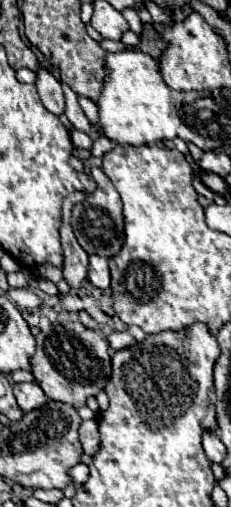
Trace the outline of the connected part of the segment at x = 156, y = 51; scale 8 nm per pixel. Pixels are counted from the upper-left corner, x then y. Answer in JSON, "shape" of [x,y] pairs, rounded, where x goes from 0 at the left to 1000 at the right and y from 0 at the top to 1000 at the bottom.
{"shape":[[[619,45],[619,59],[602,69],[602,85],[593,85],[576,97],[602,97],[602,101],[645,105],[654,112],[671,112],[671,108],[697,108],[706,93],[714,93],[714,89],[697,85],[688,65],[662,57],[662,49],[654,49],[654,45]]]}

